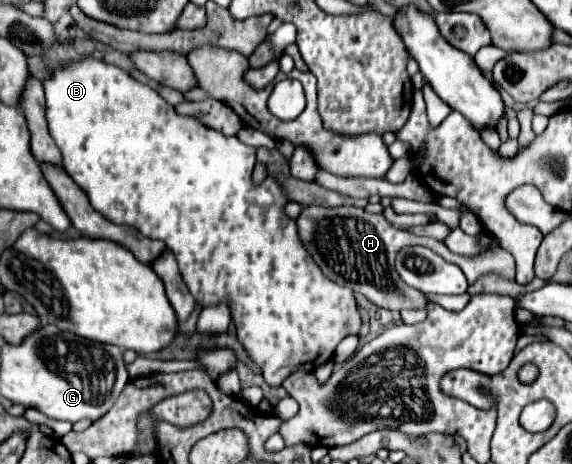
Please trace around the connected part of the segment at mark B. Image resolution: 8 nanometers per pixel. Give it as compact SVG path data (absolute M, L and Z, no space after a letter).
M83 58L81 62L69 62L69 64L59 66L53 72L53 76L43 82L43 88L45 88L45 100L47 100L49 132L63 154L65 172L75 180L75 184L79 184L87 192L91 206L97 212L101 212L107 220L111 220L113 224L133 226L147 238L163 240L167 244L167 248L175 254L175 258L179 262L179 270L183 274L183 280L199 306L217 306L221 302L227 302L227 306L231 308L233 324L239 334L239 342L243 344L249 358L261 368L263 378L269 386L281 386L283 380L287 376L291 376L291 372L297 372L297 370L313 372L315 368L323 366L333 356L337 344L341 342L341 326L347 326L347 330L351 334L359 334L361 316L359 316L357 300L355 300L353 292L345 286L339 286L339 284L327 280L321 274L321 268L311 260L311 254L303 248L303 244L299 244L297 224L293 218L285 216L285 204L289 200L287 200L287 196L283 196L283 188L279 188L279 184L275 184L275 180L271 180L271 178L265 178L265 182L261 182L261 184L253 182L253 178L251 178L253 168L255 168L255 148L253 146L243 144L237 136L227 138L219 130L213 130L213 128L207 128L205 124L199 124L199 120L193 120L193 116L179 116L175 112L175 108L167 100L163 100L153 88L137 82L125 70L121 70L113 64L105 64L101 60L95 60L95 58Z

